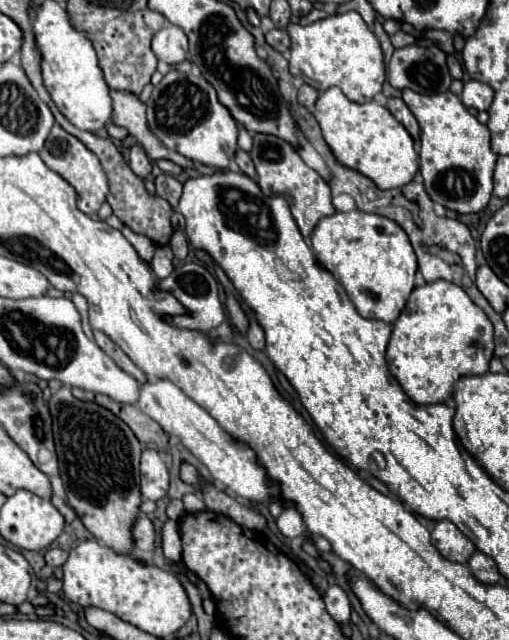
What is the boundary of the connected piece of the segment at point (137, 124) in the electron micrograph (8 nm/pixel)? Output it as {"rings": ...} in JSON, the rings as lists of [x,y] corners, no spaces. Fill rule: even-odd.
{"rings":[[[110,91],[112,95],[112,103],[114,103],[114,123],[122,125],[128,129],[130,137],[124,139],[122,143],[126,147],[132,147],[136,143],[140,143],[150,159],[170,159],[174,163],[178,163],[180,167],[196,167],[200,173],[210,175],[214,173],[214,169],[206,167],[206,165],[196,165],[192,161],[188,161],[186,157],[182,157],[180,153],[164,147],[156,135],[148,129],[146,125],[146,105],[132,93],[122,93],[122,91]]]}

